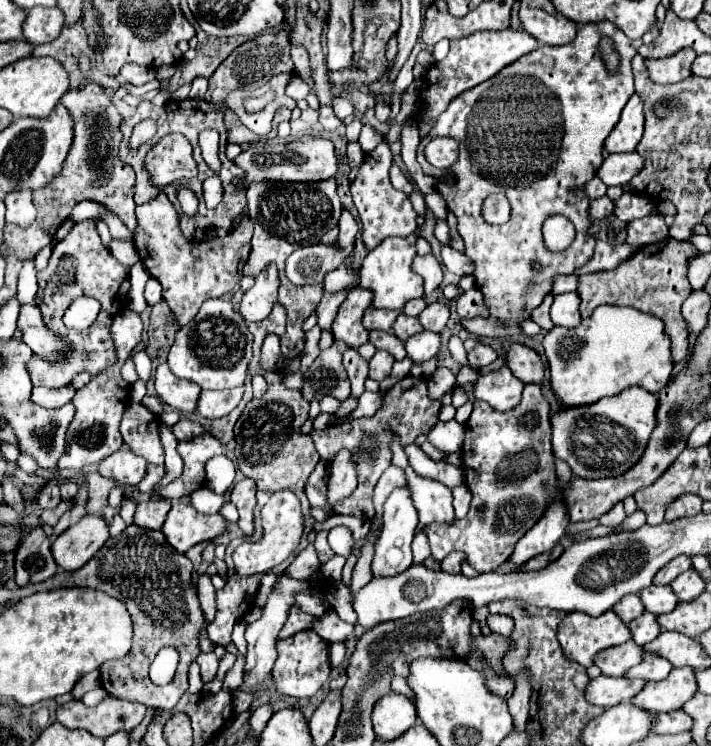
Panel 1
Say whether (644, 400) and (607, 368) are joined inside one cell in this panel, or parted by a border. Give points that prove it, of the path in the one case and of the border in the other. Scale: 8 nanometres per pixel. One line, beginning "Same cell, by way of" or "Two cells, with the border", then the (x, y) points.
Two cells, with the border (561, 406), (573, 407), (592, 404), (604, 397), (617, 395), (631, 386), (640, 386), (650, 391), (650, 393), (657, 394)

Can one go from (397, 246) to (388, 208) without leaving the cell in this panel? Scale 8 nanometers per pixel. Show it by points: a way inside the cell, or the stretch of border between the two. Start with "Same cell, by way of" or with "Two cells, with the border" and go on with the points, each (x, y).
Two cells, with the border (370, 250), (380, 245), (380, 243), (382, 243), (384, 239), (392, 238), (393, 236), (407, 237), (412, 233), (418, 233)

